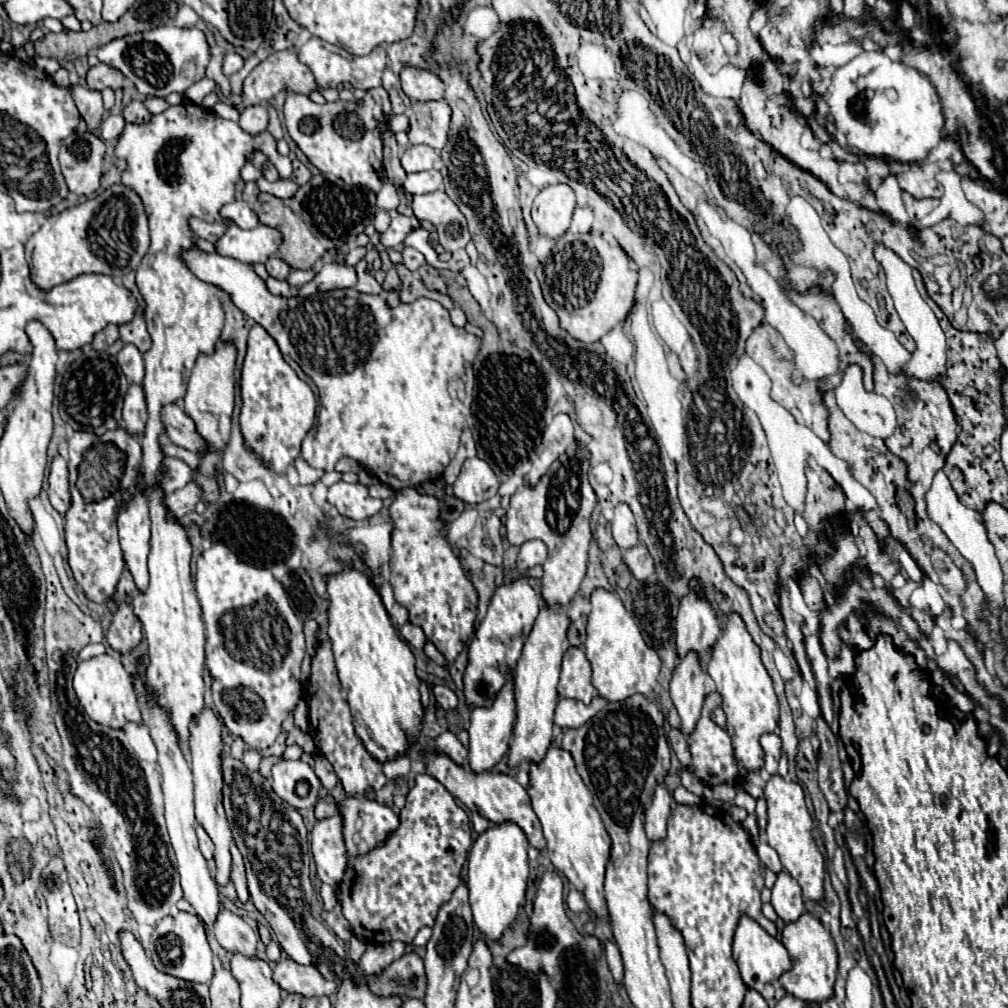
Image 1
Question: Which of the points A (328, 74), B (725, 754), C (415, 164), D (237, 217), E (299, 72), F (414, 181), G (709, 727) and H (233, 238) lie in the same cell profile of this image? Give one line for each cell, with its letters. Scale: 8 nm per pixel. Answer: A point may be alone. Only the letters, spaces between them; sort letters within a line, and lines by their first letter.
A
B G
C
D
E
F
H

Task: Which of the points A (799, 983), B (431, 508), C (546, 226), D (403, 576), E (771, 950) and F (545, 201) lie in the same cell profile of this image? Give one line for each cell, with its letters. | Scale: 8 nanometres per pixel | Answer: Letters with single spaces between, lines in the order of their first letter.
A
B D
C F
E

